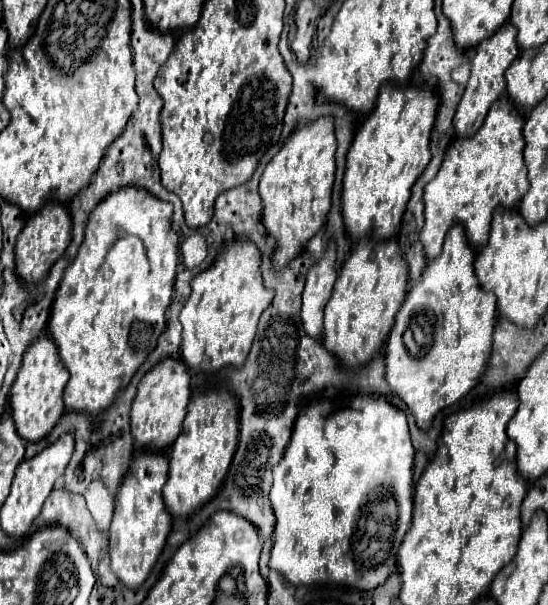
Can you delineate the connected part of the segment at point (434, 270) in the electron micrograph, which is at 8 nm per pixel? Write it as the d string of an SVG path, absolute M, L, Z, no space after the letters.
M454 226L446 234L442 254L428 262L420 282L412 286L408 298L404 300L400 312L396 314L396 324L386 342L386 382L390 390L406 402L412 410L420 428L428 428L432 418L458 402L472 386L476 386L478 376L484 374L486 362L492 346L492 332L496 324L496 296L480 288L474 274L474 252L466 240L464 226Z

